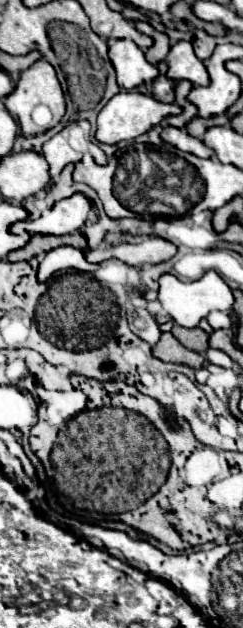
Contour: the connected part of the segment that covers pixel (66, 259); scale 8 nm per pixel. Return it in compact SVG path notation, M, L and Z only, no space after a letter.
M57 247L57 249L51 249L49 253L41 255L39 257L39 281L47 281L53 273L61 271L61 269L77 269L77 271L83 271L83 273L89 273L89 271L97 271L99 265L95 263L89 263L85 259L85 253L81 249L75 249L75 247Z

